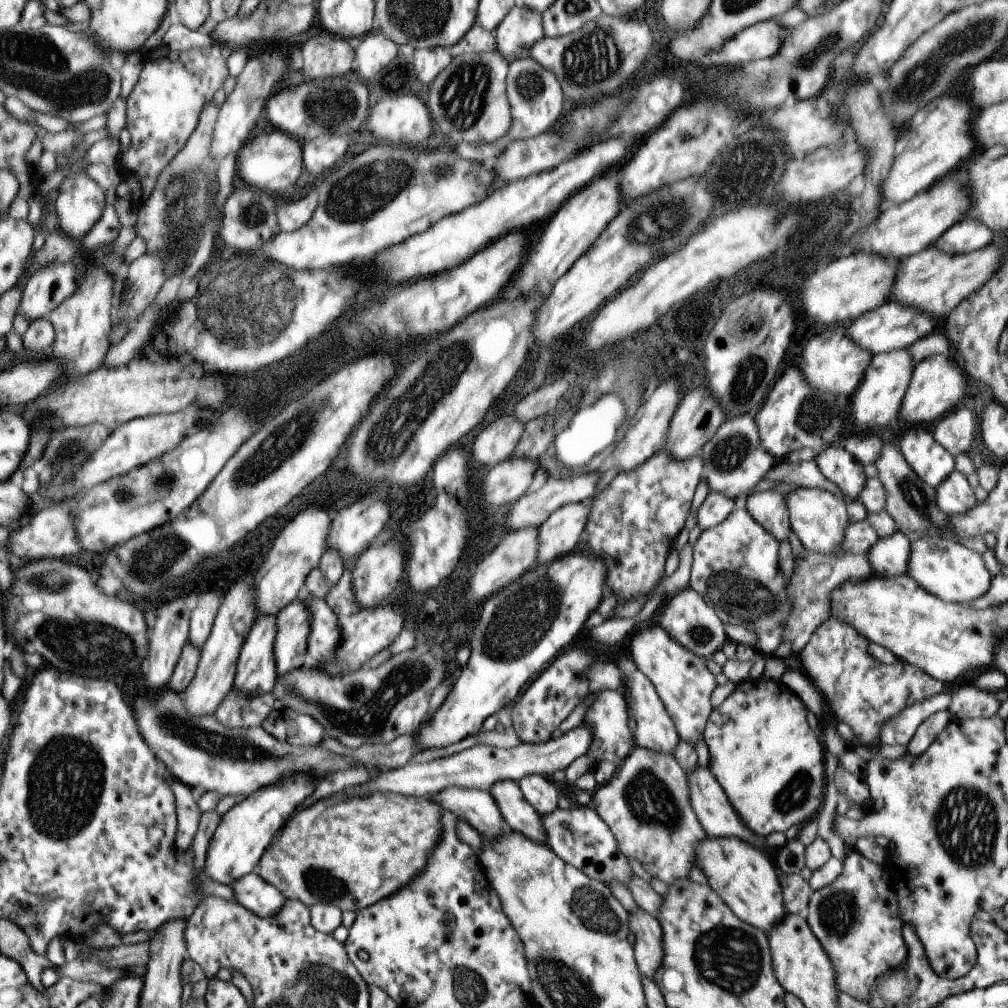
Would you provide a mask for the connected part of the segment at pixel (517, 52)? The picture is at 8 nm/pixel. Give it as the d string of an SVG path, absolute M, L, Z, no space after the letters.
M513 5L493 30L494 48L505 61L529 56L529 47L544 37L541 15Z

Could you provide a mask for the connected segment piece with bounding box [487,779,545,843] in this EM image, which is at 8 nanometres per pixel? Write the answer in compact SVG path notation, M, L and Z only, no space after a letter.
M507 779L496 780L487 791L496 802L505 828L523 833L532 841L545 843L539 814L522 797L517 783Z

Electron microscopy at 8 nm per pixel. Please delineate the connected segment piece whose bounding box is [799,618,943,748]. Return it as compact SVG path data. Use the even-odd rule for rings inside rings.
M828 618L813 631L807 644L800 650L799 658L802 669L804 669L802 671L823 696L827 709L835 720L844 722L851 728L854 734L853 740L857 740L861 746L872 748L879 745L878 738L882 723L899 714L905 707L939 694L943 690L943 683L931 678L917 667L912 667L901 661L895 661L893 664L876 661L872 656L869 656L866 649L868 644L868 640L857 634L848 624Z

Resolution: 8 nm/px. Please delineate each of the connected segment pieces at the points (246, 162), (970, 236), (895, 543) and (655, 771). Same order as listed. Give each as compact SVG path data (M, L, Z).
M279 129L259 134L253 140L247 140L236 156L235 171L249 186L255 186L263 192L281 192L291 186L299 174L303 174L301 143Z
M965 217L943 232L933 247L951 254L966 253L987 246L993 236L990 228L982 222Z
M899 529L890 535L878 537L865 554L872 568L872 575L885 578L903 575L909 549L910 542Z
M633 746L630 753L622 760L622 762L617 766L614 775L605 783L596 786L591 792L590 806L599 815L599 818L609 827L611 834L616 840L617 850L625 858L629 860L637 860L639 864L644 868L646 872L650 874L651 877L657 878L669 886L674 880L682 879L687 877L689 869L696 866L696 858L694 855L694 846L696 842L699 842L702 838L707 837L706 832L701 828L697 817L693 810L691 810L688 801L688 792L686 785L686 774L684 770L680 767L680 764L675 760L675 757L671 753L658 753L648 748L643 748L640 746Z

